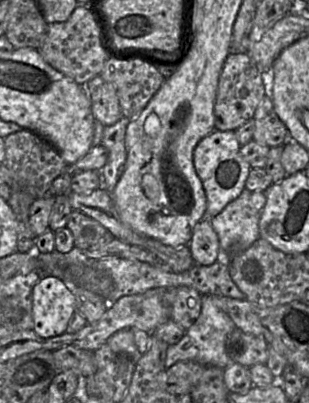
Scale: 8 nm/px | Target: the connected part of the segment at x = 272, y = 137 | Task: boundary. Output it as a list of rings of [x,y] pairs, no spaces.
[[[264,96],[253,116],[255,129],[252,140],[269,148],[283,146],[289,140],[285,124],[277,116],[272,99]]]

